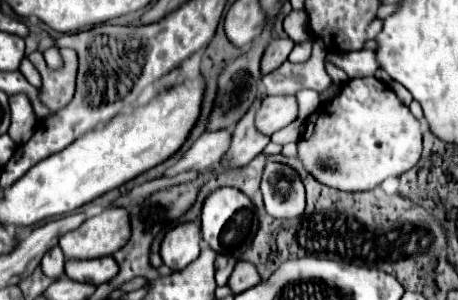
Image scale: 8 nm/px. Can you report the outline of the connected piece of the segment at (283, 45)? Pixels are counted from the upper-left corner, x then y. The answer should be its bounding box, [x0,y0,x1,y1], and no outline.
[260,39,294,75]

